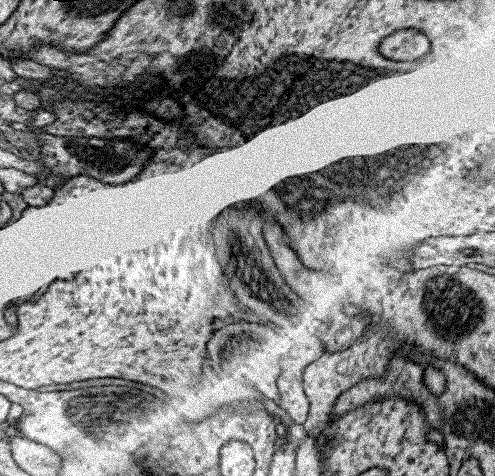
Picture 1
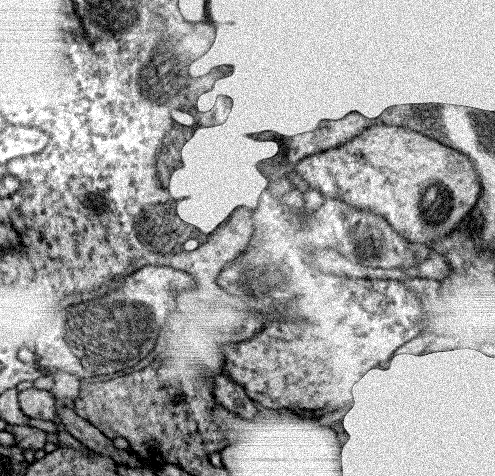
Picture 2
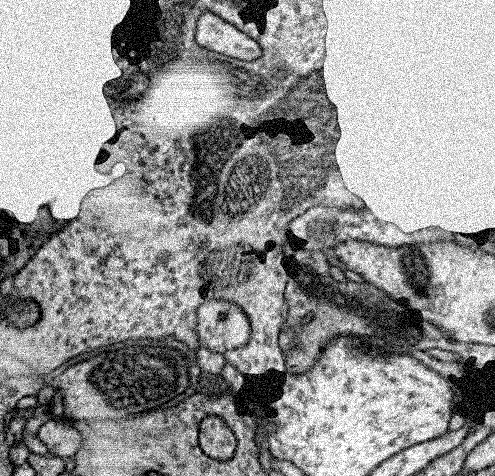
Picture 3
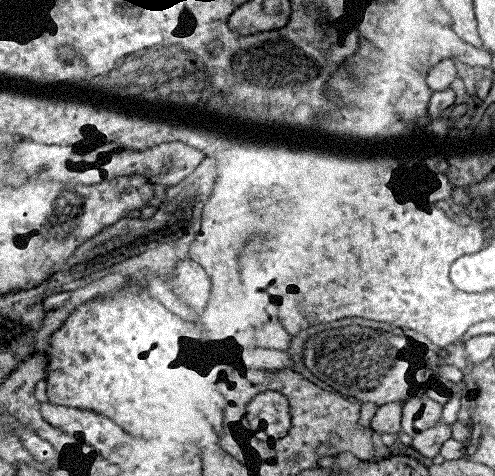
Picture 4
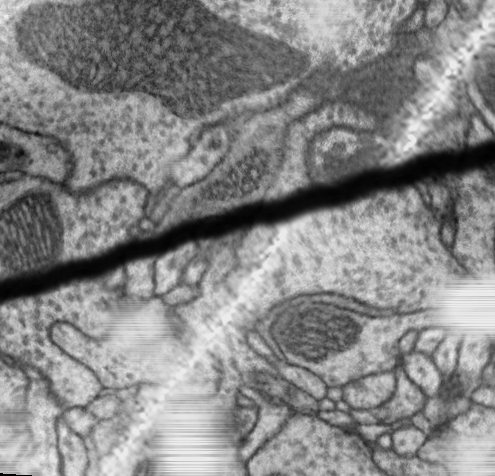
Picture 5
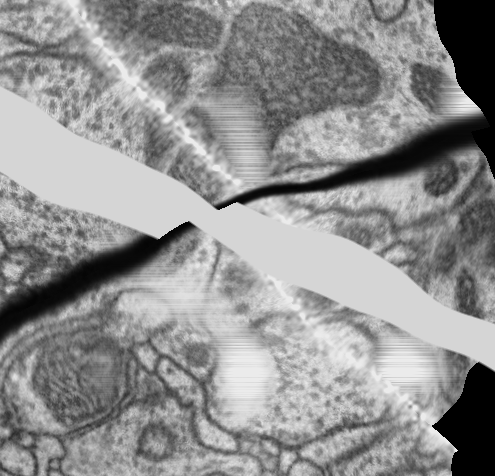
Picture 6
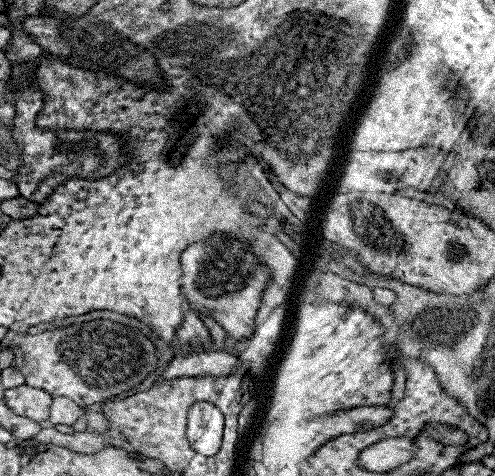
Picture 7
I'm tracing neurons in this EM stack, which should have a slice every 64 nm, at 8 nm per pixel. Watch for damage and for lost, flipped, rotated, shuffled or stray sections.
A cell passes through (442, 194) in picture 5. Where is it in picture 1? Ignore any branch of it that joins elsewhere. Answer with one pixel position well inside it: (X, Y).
(0, 213)

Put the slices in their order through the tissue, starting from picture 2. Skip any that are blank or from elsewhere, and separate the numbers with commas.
2, 6, 3, 4, 7, 1, 5

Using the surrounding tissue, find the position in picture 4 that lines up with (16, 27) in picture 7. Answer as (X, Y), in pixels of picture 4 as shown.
(417, 87)

